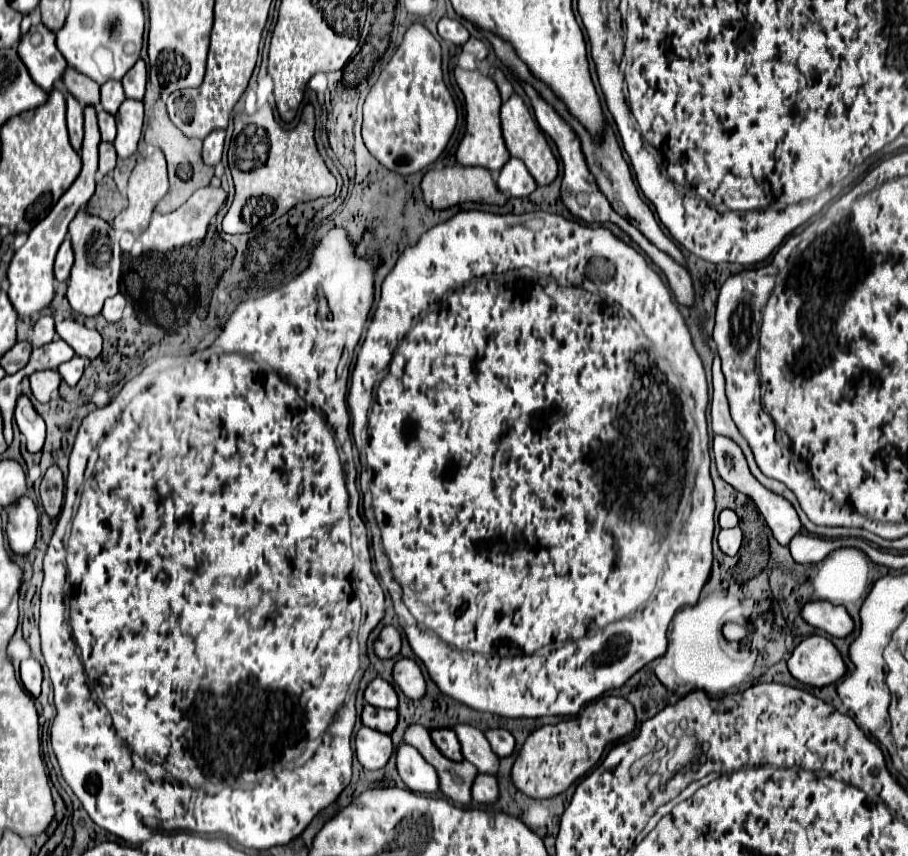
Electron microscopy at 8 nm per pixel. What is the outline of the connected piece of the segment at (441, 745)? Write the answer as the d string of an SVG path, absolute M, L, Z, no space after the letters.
M440 729L440 731L432 731L432 741L436 743L436 747L442 751L442 755L446 755L452 761L462 761L464 755L460 751L460 741L456 737L456 733L452 729Z

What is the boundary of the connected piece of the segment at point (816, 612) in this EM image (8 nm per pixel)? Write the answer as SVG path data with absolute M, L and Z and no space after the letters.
M810 601L800 609L800 615L808 625L826 631L832 637L846 637L854 629L854 621L846 609L828 601Z

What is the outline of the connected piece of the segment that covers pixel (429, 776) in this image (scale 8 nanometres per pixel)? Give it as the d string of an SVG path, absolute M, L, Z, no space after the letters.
M402 743L396 753L396 765L402 781L408 785L414 793L426 793L434 795L440 793L440 783L436 769L424 761L424 757L408 743Z

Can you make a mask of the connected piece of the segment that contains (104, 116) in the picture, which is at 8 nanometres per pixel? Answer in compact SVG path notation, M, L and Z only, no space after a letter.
M100 105L96 107L96 111L98 111L98 125L100 125L102 141L114 141L114 137L116 137L116 119L114 119L114 115L106 113Z

